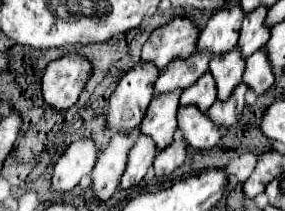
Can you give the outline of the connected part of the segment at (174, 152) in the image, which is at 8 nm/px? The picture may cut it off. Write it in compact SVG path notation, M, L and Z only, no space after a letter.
M176 131L172 147L168 147L168 151L160 151L154 159L154 173L156 177L164 177L170 175L174 169L178 169L186 159L186 147L184 147L184 139L180 139L180 131Z

